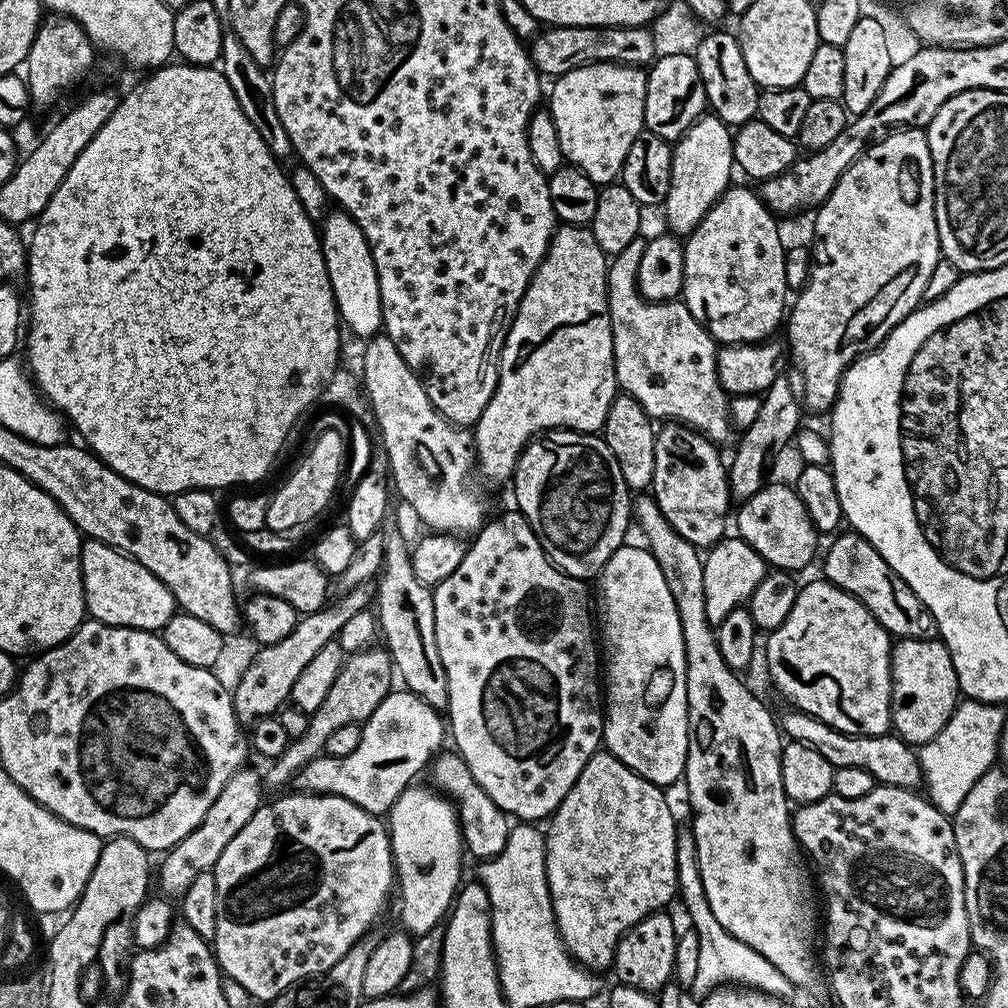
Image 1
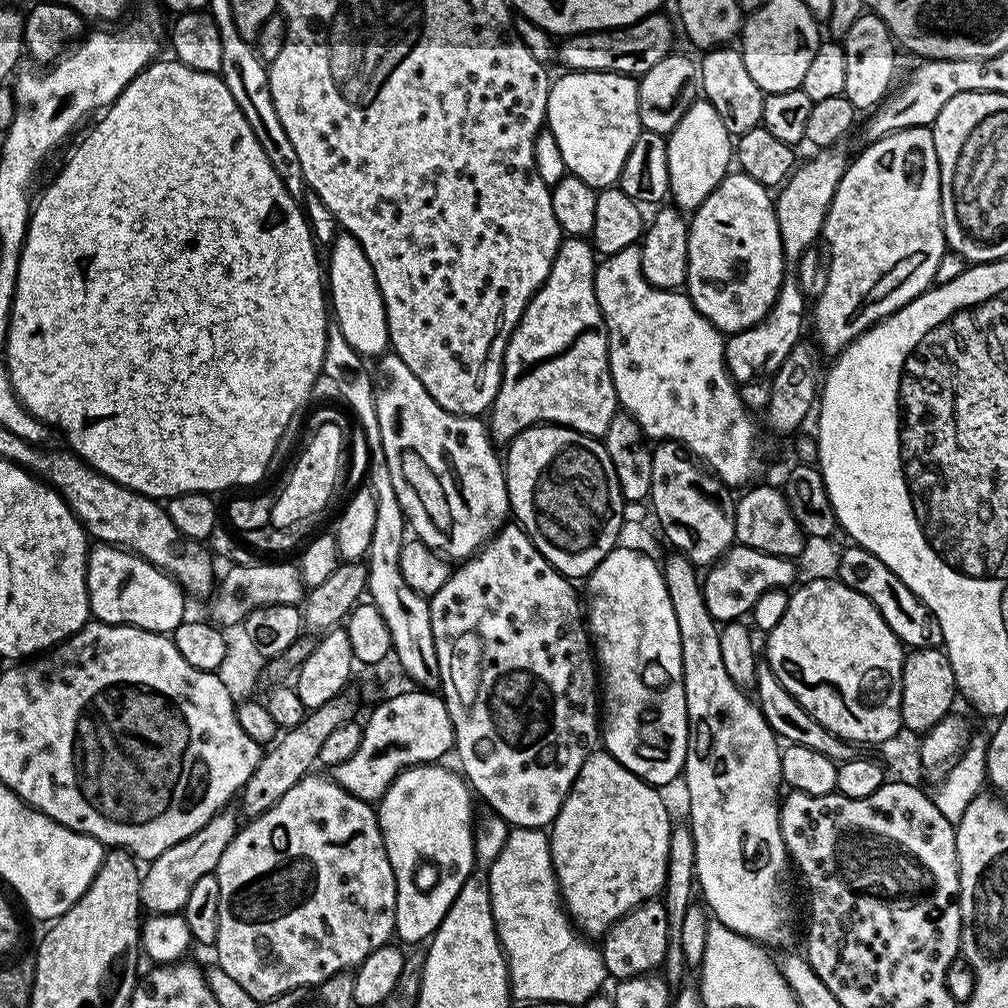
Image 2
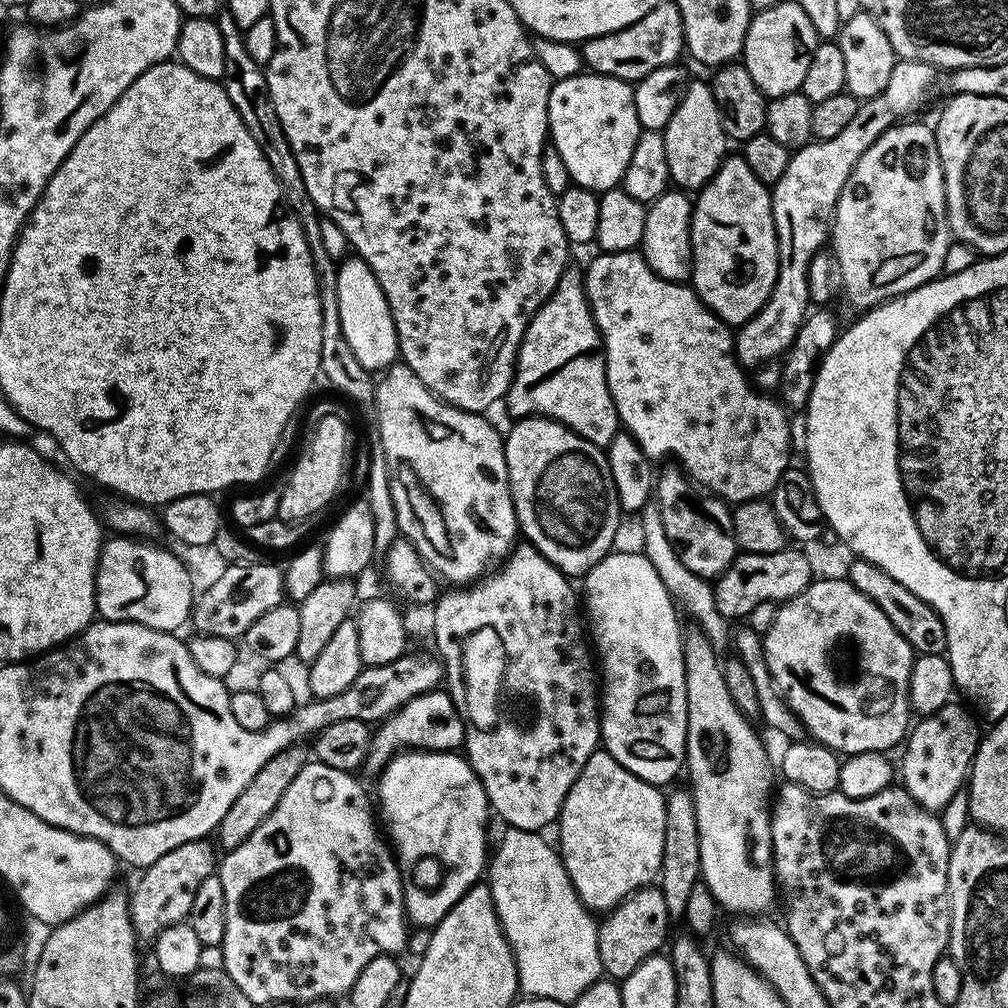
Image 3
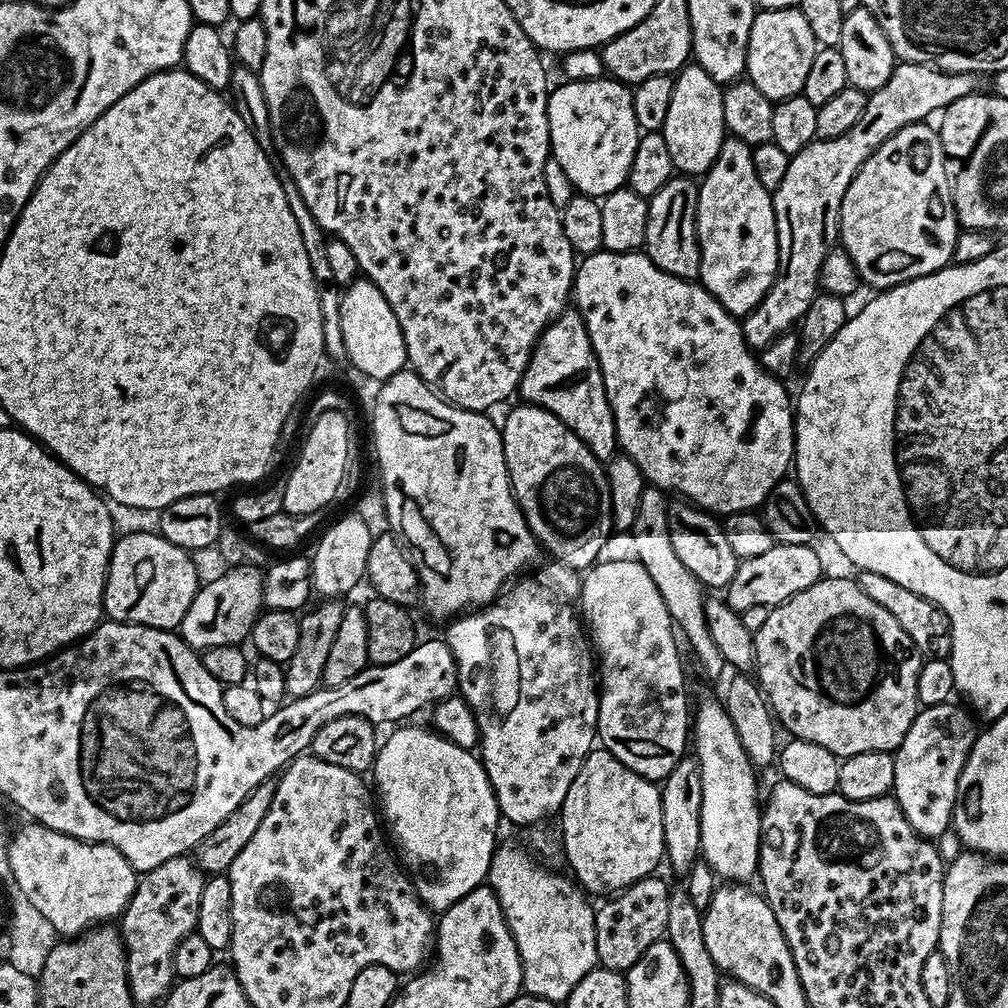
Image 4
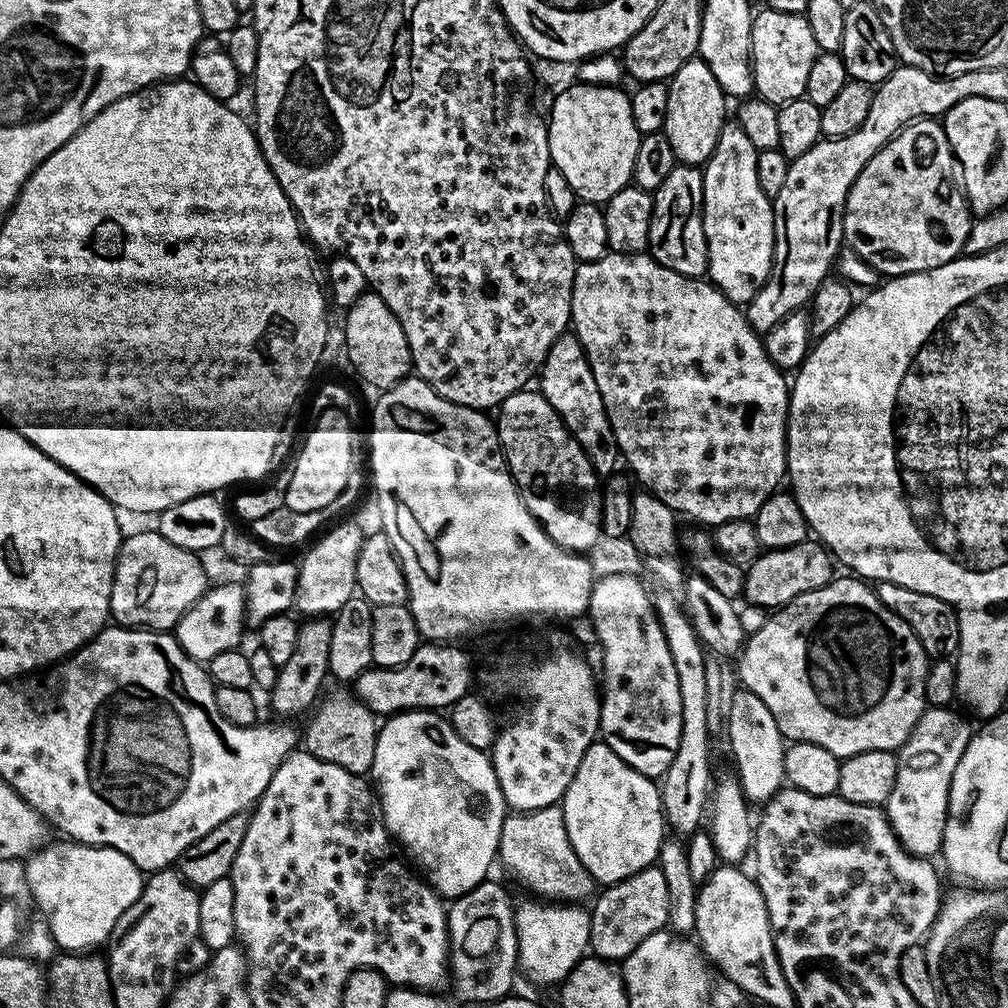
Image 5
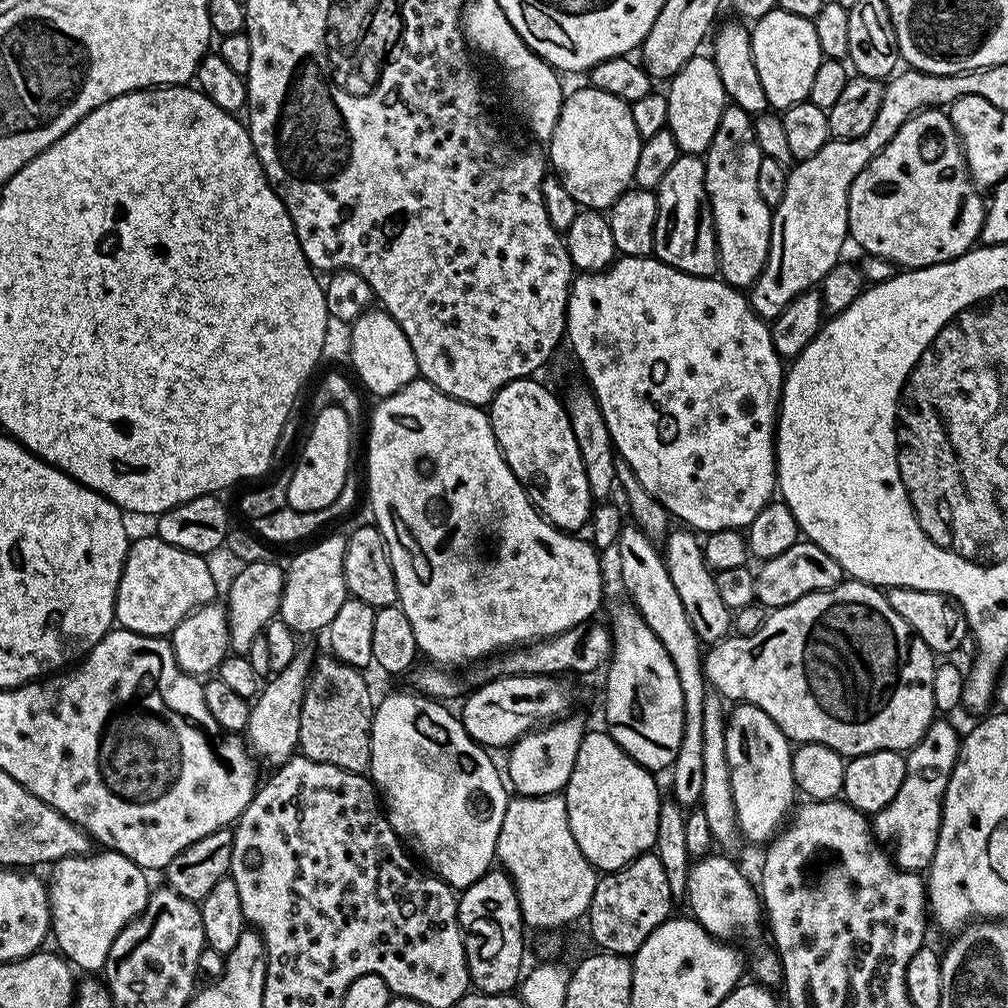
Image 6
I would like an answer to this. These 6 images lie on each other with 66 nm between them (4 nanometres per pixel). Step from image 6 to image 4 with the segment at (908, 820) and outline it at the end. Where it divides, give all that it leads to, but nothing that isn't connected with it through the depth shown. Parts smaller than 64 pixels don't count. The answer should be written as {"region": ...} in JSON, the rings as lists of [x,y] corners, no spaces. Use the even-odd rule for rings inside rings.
{"region":[[[952,703],[921,707],[894,753],[892,792],[912,829],[925,838],[939,838],[949,831],[960,775],[978,735],[977,717]]]}

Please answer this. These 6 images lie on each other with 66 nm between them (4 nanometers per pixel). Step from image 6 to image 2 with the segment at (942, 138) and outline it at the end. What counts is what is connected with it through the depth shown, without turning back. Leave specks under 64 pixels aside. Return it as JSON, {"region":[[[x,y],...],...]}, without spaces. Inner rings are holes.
{"region":[[[931,127],[901,128],[898,132],[890,132],[886,136],[873,139],[871,143],[872,145],[853,164],[851,161],[845,167],[842,178],[836,187],[834,198],[828,207],[828,213],[824,216],[822,240],[828,243],[828,252],[832,255],[832,261],[828,264],[825,288],[820,295],[815,297],[814,302],[816,302],[816,305],[813,308],[811,305],[810,308],[810,324],[811,327],[812,324],[816,327],[814,340],[821,353],[832,352],[831,354],[839,354],[843,352],[853,340],[857,340],[872,325],[878,324],[886,317],[894,315],[899,308],[905,308],[911,300],[917,300],[922,293],[927,292],[929,288],[933,287],[936,271],[938,270],[938,262],[942,262],[946,251],[944,223],[940,213],[940,167],[938,166],[938,154],[934,150]]]}

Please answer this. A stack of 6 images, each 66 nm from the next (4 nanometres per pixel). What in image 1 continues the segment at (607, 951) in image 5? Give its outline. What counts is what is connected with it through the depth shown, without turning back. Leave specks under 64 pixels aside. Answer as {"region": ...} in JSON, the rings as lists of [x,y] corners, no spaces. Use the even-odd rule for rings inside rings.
{"region":[[[667,911],[651,912],[634,926],[624,931],[616,941],[616,953],[612,959],[611,971],[616,972],[619,983],[637,988],[643,992],[659,994],[668,982],[673,979],[676,971],[676,937],[678,927],[668,917]]]}

